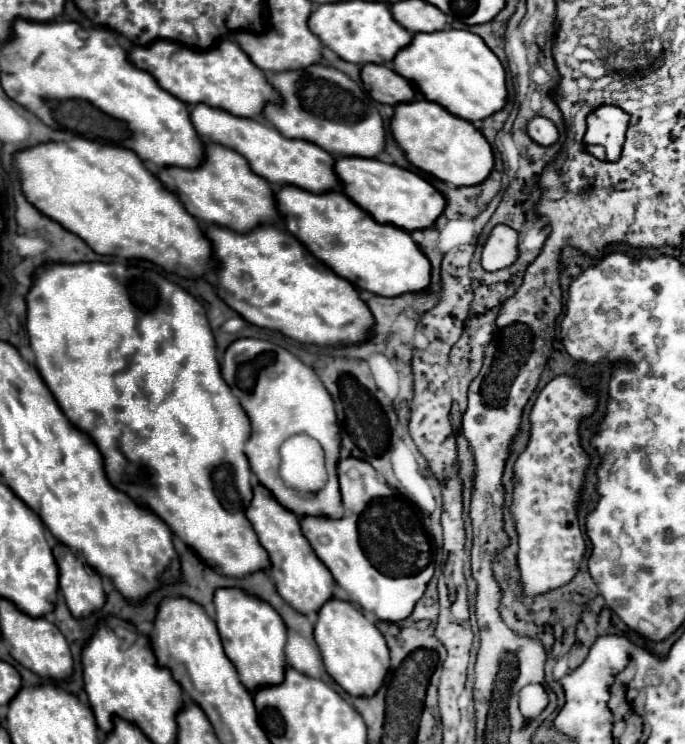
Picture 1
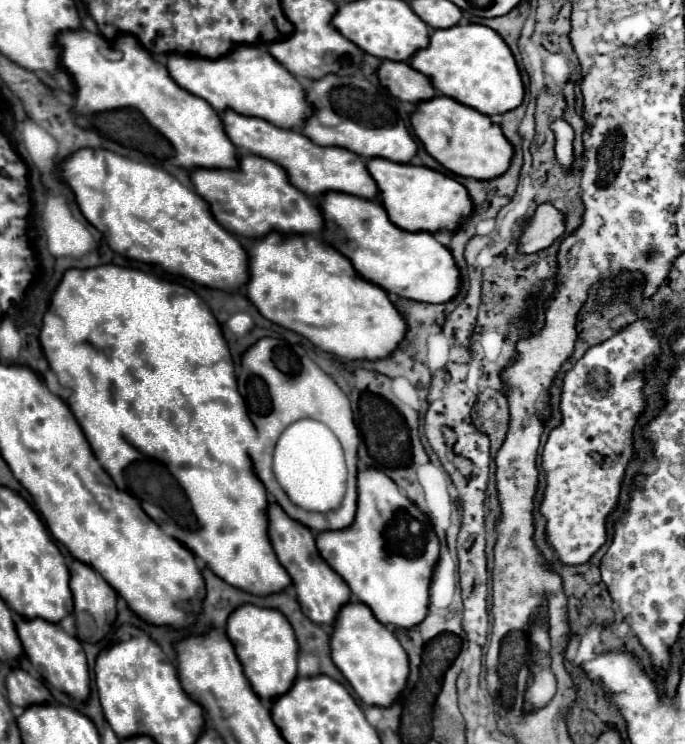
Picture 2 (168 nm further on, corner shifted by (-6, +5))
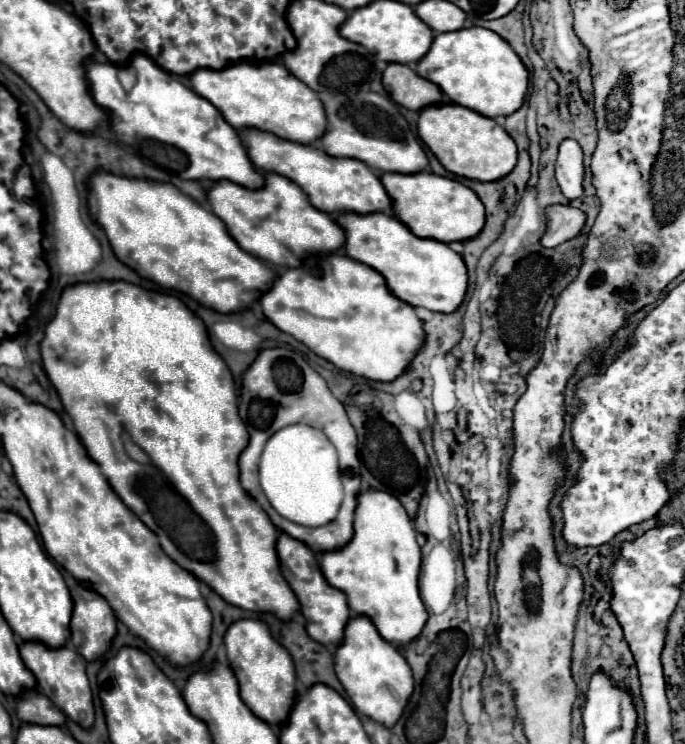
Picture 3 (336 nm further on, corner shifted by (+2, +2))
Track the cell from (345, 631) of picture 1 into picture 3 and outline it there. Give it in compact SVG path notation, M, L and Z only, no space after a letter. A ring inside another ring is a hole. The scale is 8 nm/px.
M357 616L345 626L345 640L335 652L335 672L357 712L367 714L385 728L395 726L407 698L411 698L411 668L399 648L383 640L367 616Z

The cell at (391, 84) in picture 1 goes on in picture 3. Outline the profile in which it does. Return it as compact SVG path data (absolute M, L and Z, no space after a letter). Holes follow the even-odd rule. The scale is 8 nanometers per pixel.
M389 64L383 72L383 86L397 104L409 110L421 110L431 104L439 104L443 98L439 86L427 82L405 64Z

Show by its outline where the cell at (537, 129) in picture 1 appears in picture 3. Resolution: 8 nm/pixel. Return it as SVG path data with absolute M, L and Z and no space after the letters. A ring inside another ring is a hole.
M563 140L559 146L559 158L555 166L555 176L565 198L575 200L583 196L583 150L575 140Z

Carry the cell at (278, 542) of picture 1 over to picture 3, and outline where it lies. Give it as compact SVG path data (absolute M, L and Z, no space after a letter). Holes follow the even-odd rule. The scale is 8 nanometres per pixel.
M281 534L277 542L277 554L281 558L281 572L285 574L289 586L293 588L299 604L301 604L301 614L305 616L305 628L311 638L315 638L323 646L339 646L343 642L343 630L345 624L349 622L349 606L347 606L347 596L341 590L335 590L325 578L319 568L317 556L309 546L303 542Z

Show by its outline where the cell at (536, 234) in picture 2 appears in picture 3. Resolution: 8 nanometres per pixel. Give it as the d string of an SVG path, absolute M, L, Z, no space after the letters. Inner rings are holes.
M549 206L547 208L547 232L541 238L541 244L547 248L559 246L575 238L585 226L587 214L573 206Z

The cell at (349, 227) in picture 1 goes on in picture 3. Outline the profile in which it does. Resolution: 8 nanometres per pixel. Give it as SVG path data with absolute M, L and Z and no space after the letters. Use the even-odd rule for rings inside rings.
M389 212L373 214L343 214L339 220L347 232L345 254L385 276L389 290L411 306L423 306L433 312L455 312L467 294L467 266L463 256L439 240L425 240L415 234L403 222Z

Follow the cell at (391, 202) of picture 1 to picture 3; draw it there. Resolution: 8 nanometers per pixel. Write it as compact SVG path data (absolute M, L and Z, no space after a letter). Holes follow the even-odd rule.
M433 172L417 174L383 174L381 182L389 196L393 198L395 216L409 226L409 230L419 238L431 238L439 242L465 242L475 238L483 230L485 206L479 196L465 184L437 176Z

